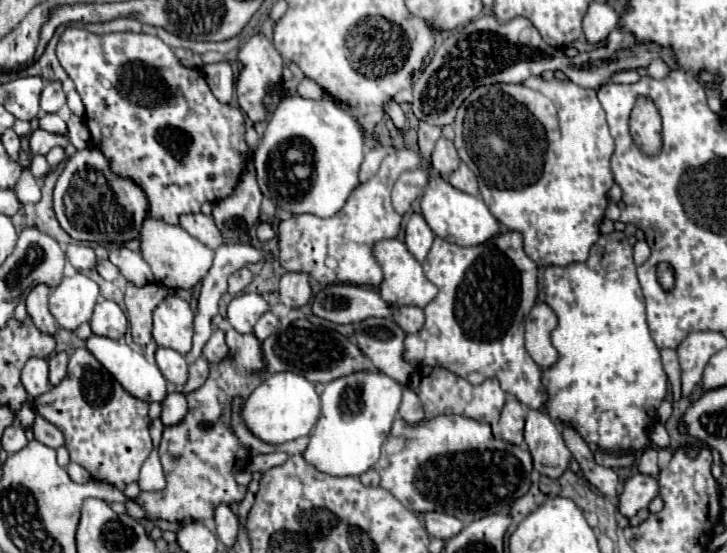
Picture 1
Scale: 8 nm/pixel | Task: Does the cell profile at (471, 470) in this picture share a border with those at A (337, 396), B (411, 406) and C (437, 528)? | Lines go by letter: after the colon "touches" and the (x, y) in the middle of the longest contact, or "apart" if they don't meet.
A: touches (382, 443)
B: touches (408, 423)
C: touches (447, 513)

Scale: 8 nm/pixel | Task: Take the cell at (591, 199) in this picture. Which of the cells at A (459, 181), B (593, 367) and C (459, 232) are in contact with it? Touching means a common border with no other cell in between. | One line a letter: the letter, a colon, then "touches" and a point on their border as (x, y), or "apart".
A: touches (473, 173)
B: touches (575, 262)
C: touches (491, 212)

